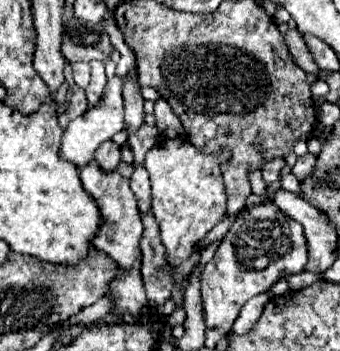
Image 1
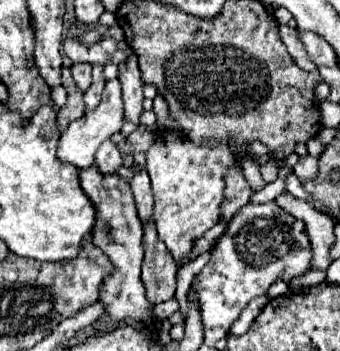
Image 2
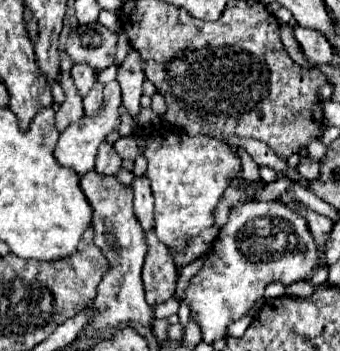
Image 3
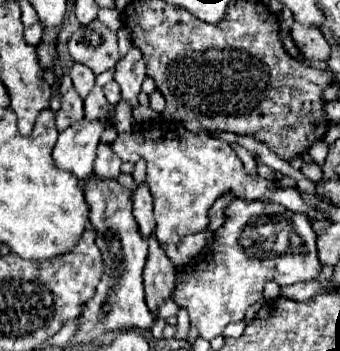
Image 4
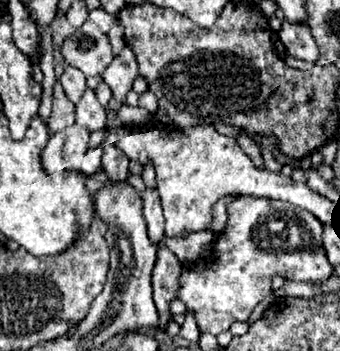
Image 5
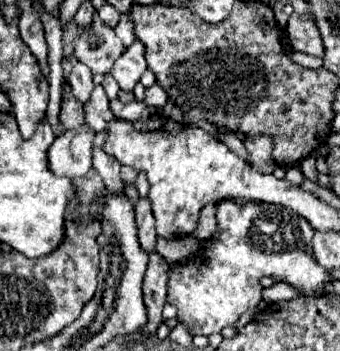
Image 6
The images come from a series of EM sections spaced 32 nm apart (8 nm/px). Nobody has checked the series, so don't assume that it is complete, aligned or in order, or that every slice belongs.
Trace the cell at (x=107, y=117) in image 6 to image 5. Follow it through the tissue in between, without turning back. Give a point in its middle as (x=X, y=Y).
(x=89, y=112)

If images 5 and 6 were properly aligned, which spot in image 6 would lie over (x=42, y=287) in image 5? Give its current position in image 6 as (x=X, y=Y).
(x=33, y=290)

